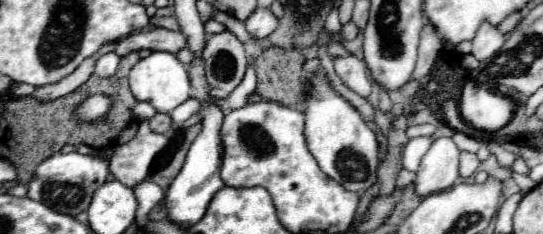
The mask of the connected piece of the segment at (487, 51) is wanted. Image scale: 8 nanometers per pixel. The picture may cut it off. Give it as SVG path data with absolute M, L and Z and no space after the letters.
M484 22L472 40L472 54L476 60L492 58L502 48L502 42L506 42L506 34L502 34L498 26Z

